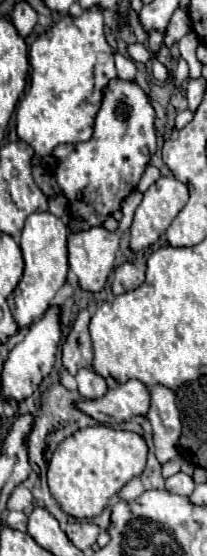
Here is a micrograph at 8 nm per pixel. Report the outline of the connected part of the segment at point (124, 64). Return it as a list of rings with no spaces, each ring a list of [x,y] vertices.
[[[117,52],[117,54],[115,54],[115,66],[117,66],[117,74],[119,74],[121,80],[135,82],[135,78],[137,78],[137,68],[135,68],[135,64],[133,64],[129,58],[125,58],[125,56],[121,56],[121,54]]]

